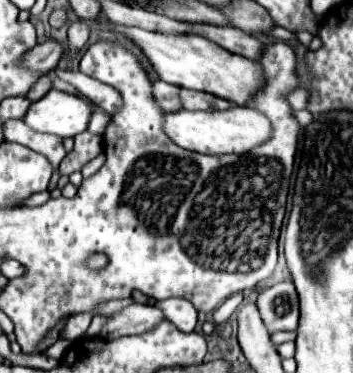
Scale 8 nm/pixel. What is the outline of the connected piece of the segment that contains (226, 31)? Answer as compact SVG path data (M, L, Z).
M191 23L193 33L207 37L209 41L217 43L219 47L243 55L247 59L255 59L259 55L259 51L263 49L263 43L255 37L255 35L247 35L235 27L215 27L215 25L207 25L207 23Z

